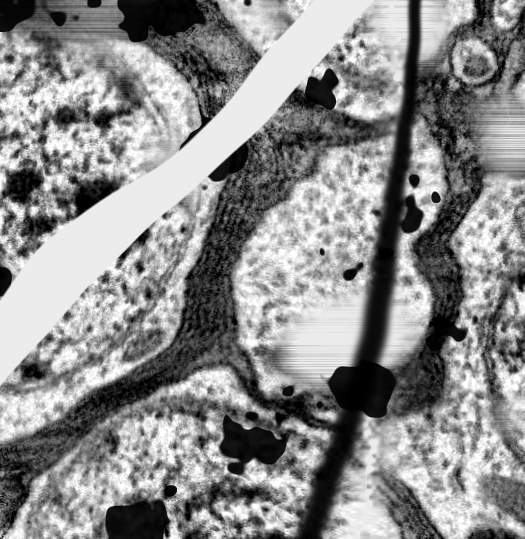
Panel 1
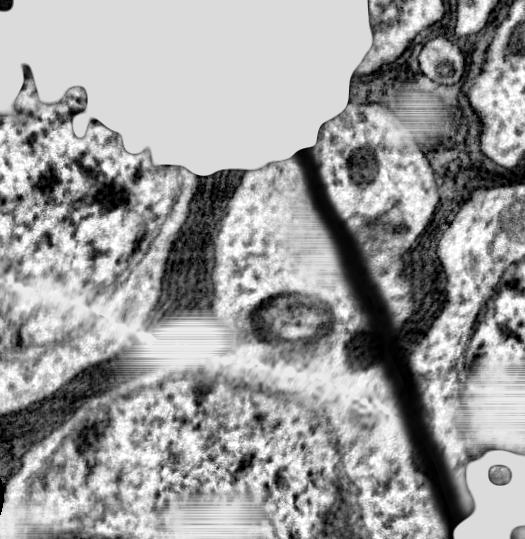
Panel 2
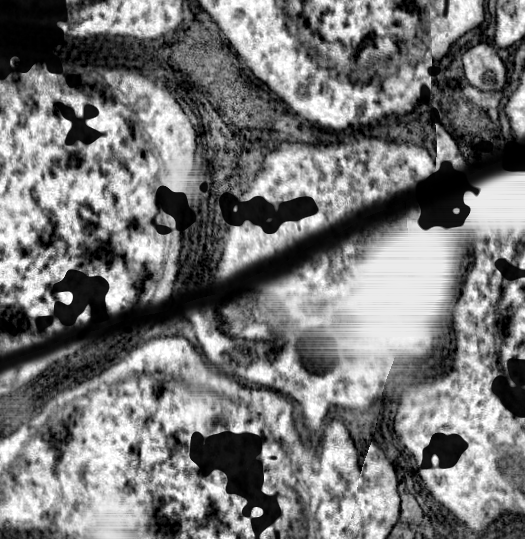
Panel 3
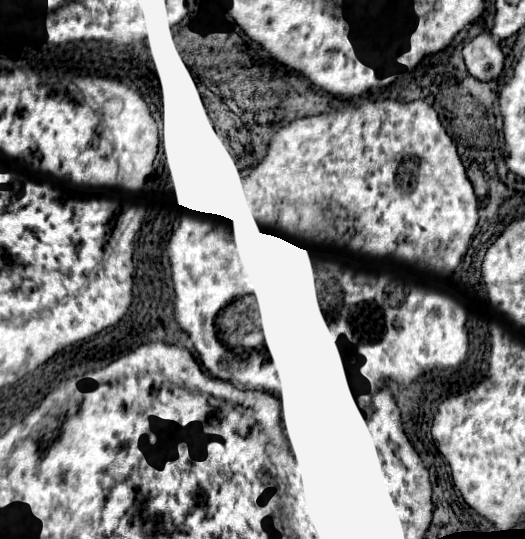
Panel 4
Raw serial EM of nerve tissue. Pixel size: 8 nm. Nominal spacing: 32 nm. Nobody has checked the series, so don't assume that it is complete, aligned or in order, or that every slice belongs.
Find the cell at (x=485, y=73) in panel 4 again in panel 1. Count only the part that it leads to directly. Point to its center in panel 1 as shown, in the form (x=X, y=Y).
(x=475, y=64)

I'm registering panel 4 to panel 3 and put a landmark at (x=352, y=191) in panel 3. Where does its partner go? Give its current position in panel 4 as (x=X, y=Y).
(x=361, y=157)

